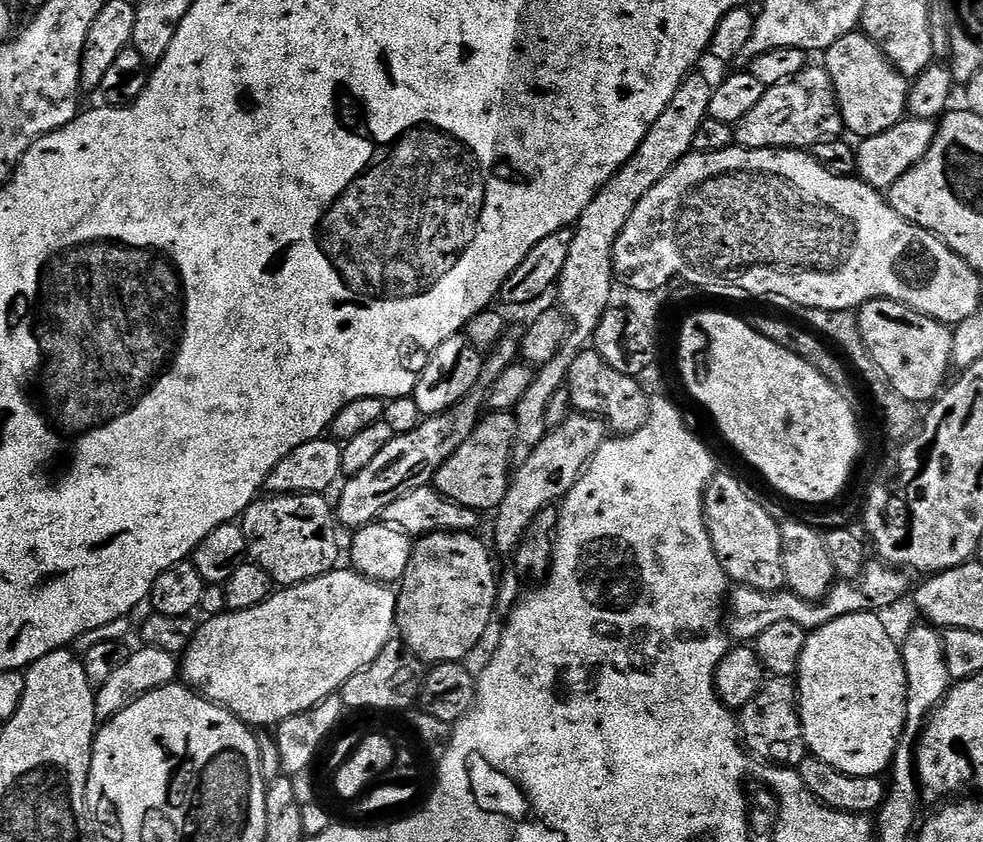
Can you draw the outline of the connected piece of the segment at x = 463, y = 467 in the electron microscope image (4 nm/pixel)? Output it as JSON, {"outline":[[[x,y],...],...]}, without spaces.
{"outline":[[[511,411],[485,415],[472,431],[472,437],[436,472],[436,491],[478,514],[491,513],[502,502],[510,483],[508,459],[512,456],[512,440],[516,437],[516,417]]]}

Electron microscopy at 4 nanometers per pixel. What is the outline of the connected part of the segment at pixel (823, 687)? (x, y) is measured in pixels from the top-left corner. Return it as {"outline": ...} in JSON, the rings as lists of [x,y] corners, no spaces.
{"outline":[[[859,612],[846,614],[842,618],[834,618],[834,622],[826,622],[821,628],[813,628],[808,632],[808,641],[802,650],[798,675],[795,677],[798,689],[798,707],[800,709],[800,725],[804,735],[805,749],[811,755],[817,756],[826,766],[834,766],[834,770],[842,770],[842,774],[851,776],[878,776],[883,777],[892,765],[892,758],[896,747],[905,739],[904,719],[906,718],[906,702],[908,701],[908,683],[906,670],[900,657],[900,645],[895,644],[886,634],[885,627],[879,622],[876,612]]]}

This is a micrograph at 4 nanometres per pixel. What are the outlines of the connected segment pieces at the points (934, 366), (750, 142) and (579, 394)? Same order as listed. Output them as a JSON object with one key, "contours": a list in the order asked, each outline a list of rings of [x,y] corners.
{"contours":[[[[897,300],[866,302],[858,309],[856,321],[862,342],[866,342],[866,350],[870,358],[874,358],[879,375],[888,380],[902,398],[923,406],[941,395],[951,367],[953,329],[949,325],[939,324],[934,318],[915,312]]],[[[806,66],[790,79],[765,87],[762,102],[734,125],[734,140],[742,148],[812,150],[816,144],[839,137],[844,131],[844,119],[827,68]]],[[[585,346],[570,362],[566,391],[571,407],[577,413],[604,421],[613,433],[627,434],[640,428],[650,411],[650,396],[644,393],[640,383],[637,377],[614,370],[614,366],[610,366],[610,362],[606,362],[606,358],[602,358],[602,354],[598,354],[595,348]]]]}

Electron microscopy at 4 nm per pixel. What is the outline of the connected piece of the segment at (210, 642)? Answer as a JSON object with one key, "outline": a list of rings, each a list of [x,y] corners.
{"outline":[[[333,570],[324,576],[307,580],[301,584],[281,587],[279,590],[273,591],[269,600],[258,606],[247,608],[241,612],[228,610],[225,611],[225,616],[216,616],[213,620],[206,621],[205,624],[201,623],[189,641],[187,648],[184,649],[182,659],[178,664],[178,672],[183,683],[192,691],[197,692],[199,696],[204,697],[205,700],[210,700],[213,704],[220,704],[228,712],[235,714],[244,724],[256,730],[268,727],[271,729],[286,718],[297,716],[306,710],[310,710],[316,704],[321,704],[326,697],[337,695],[341,686],[351,676],[358,674],[358,670],[370,666],[370,662],[374,662],[374,658],[378,658],[378,654],[394,639],[394,633],[397,631],[396,602],[398,599],[397,593],[389,585],[380,584],[377,580],[368,580],[355,570],[340,571]]]}

